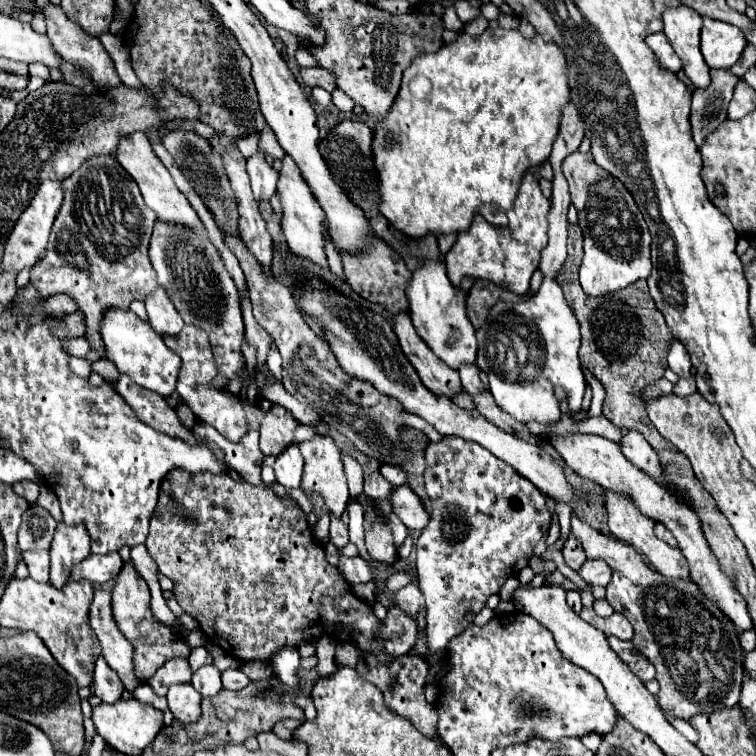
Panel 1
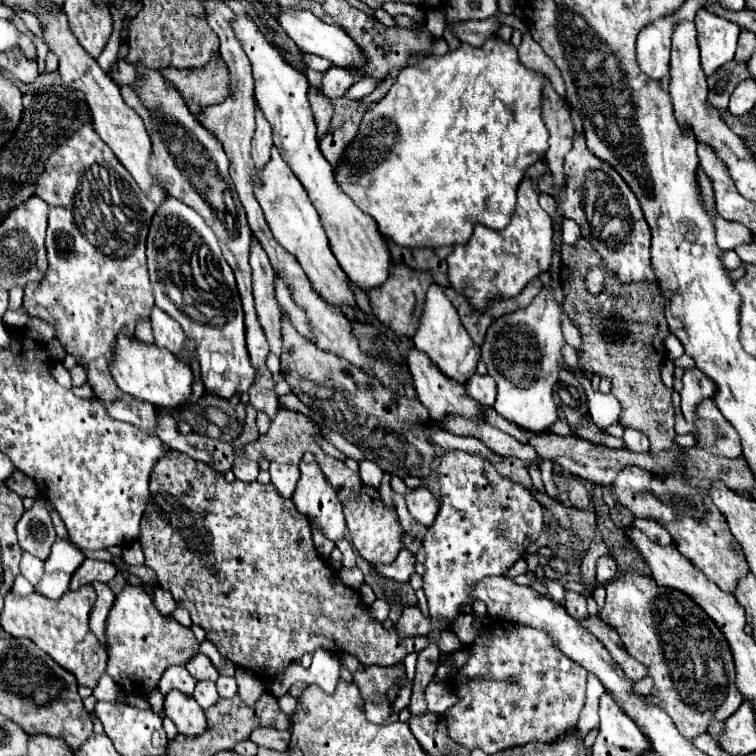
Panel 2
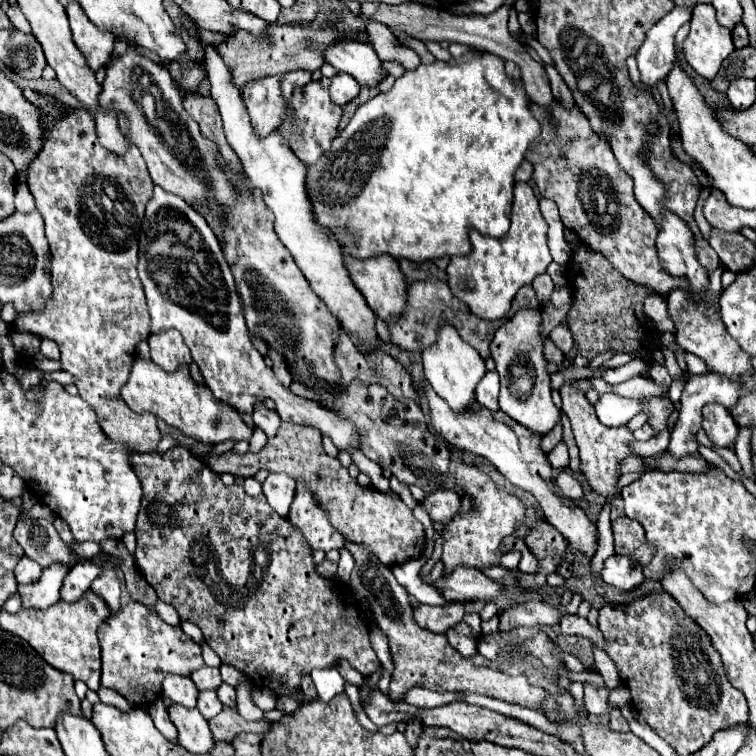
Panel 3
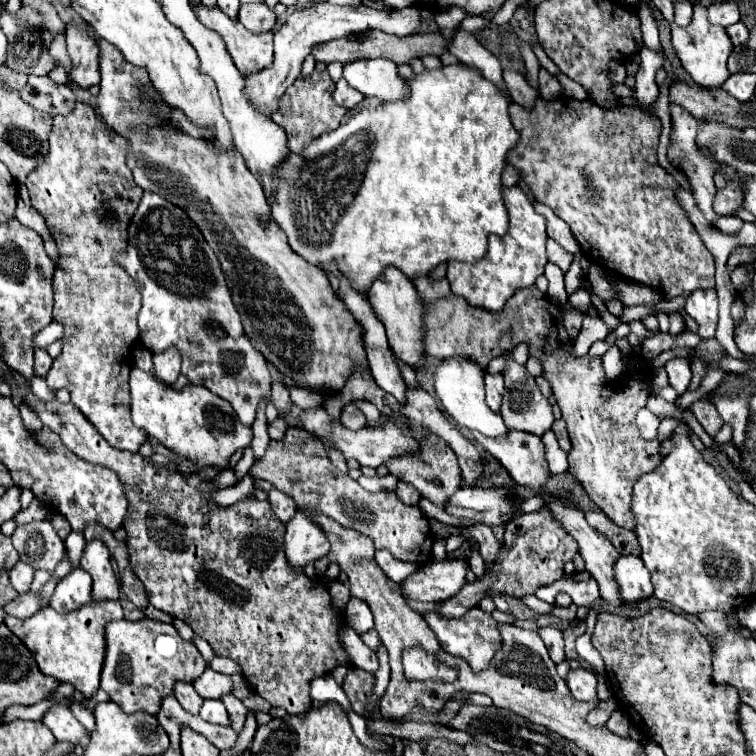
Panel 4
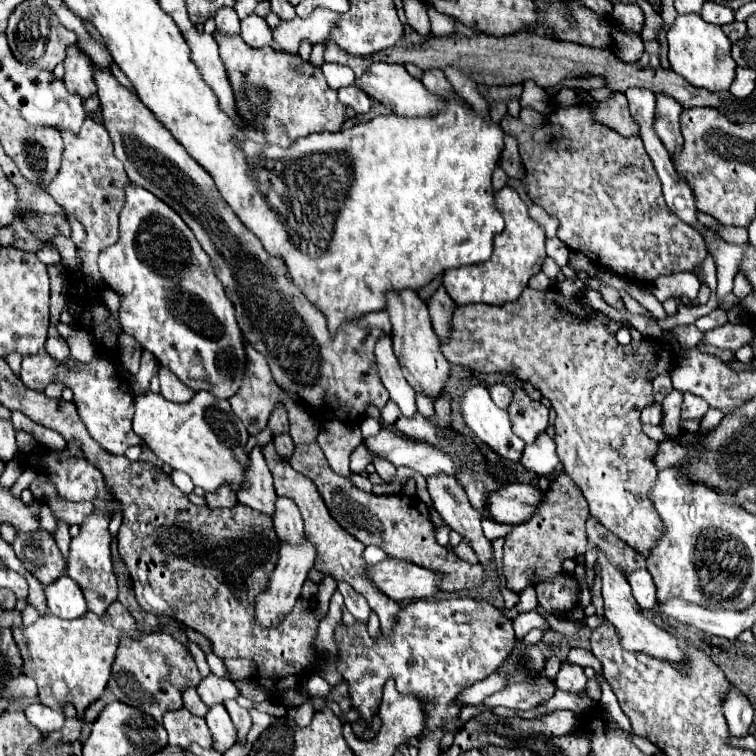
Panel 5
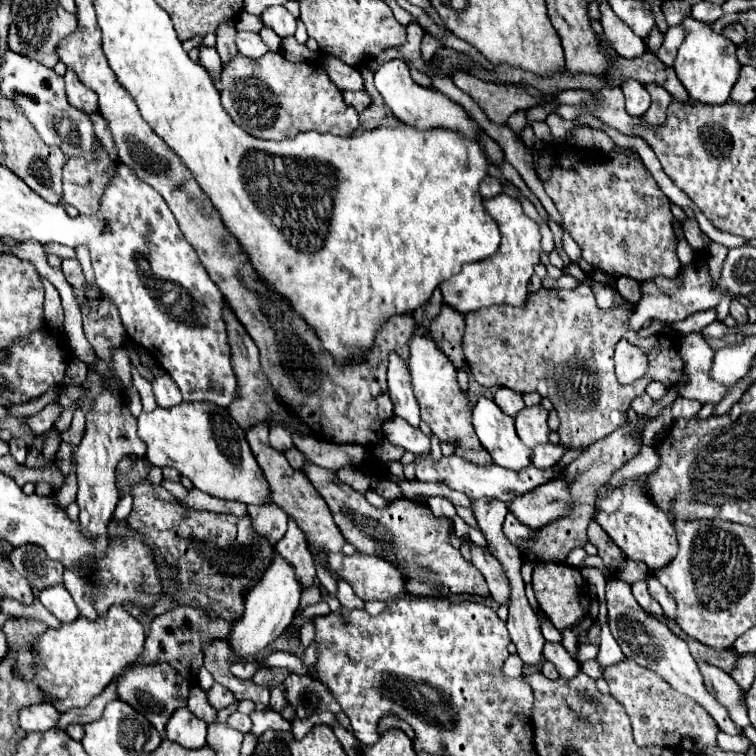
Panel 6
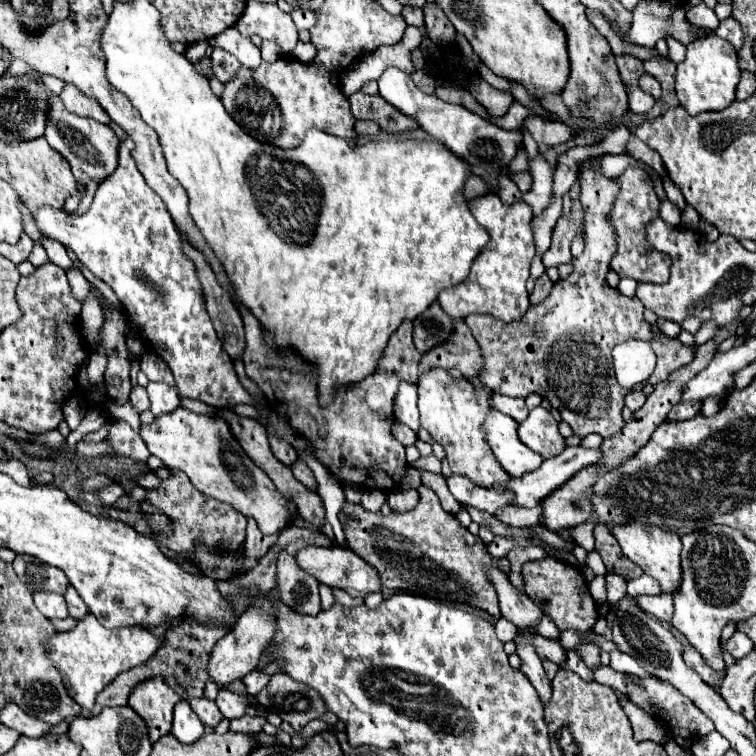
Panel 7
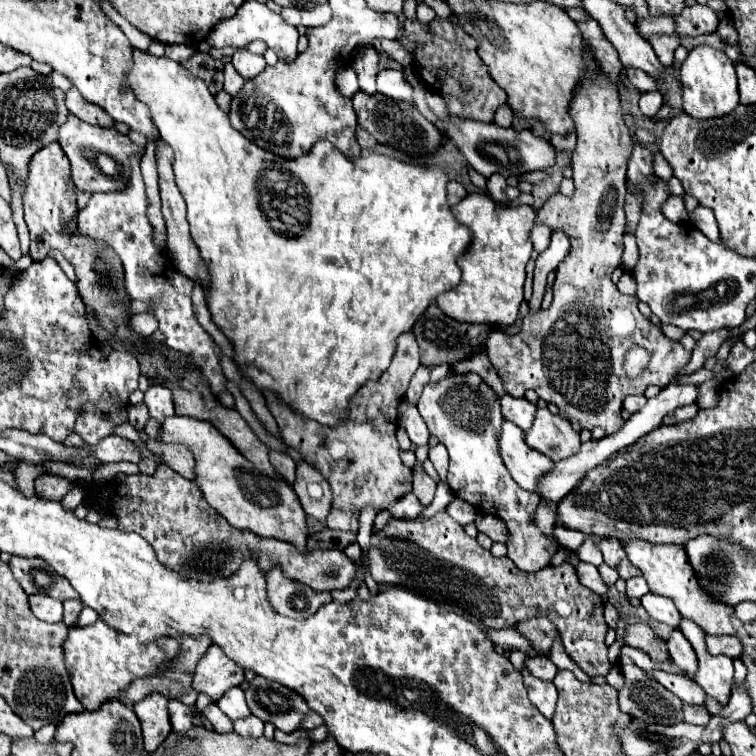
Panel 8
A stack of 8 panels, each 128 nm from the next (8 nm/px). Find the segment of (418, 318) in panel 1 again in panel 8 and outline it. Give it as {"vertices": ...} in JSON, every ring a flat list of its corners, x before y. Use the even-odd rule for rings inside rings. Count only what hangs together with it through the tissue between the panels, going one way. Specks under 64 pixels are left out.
{"vertices":[[504,420,502,424,500,454,514,482,528,492,536,492,538,480,554,466,548,456,528,448,528,444,524,442,524,432,508,420]]}

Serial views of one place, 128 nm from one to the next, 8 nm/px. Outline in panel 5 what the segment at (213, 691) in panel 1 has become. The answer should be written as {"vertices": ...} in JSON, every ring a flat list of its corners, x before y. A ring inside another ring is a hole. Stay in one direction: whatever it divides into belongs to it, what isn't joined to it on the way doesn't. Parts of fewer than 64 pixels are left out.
{"vertices":[[216,704,208,710,206,714,206,724,212,732,212,748,220,754,224,754,228,748,232,748,236,742,238,742,238,734,236,734,236,728,224,708,224,704]]}

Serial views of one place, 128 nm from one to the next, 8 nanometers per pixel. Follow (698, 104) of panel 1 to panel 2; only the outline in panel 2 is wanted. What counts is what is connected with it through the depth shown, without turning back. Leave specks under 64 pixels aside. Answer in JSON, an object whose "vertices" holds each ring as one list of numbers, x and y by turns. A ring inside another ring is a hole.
{"vertices":[[738,60,726,62,712,76,708,76,708,86,710,86,708,102,718,110,726,110,732,90,736,88,736,84,740,84,746,78,750,78,746,62,738,62]]}

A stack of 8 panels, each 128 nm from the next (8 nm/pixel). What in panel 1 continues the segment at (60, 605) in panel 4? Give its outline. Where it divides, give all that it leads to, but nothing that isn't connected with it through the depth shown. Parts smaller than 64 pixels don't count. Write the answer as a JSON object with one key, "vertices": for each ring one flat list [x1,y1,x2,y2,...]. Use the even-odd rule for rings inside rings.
{"vertices":[[118,552,112,554,90,554,84,558,76,568,72,568,72,580,88,580,92,584,104,584,108,580,114,580,120,574,120,556]]}

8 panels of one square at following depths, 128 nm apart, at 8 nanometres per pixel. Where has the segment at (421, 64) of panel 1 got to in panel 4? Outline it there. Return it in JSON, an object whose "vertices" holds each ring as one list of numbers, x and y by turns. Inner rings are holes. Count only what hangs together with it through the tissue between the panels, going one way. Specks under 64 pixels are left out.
{"vertices":[[444,66,440,70,426,70,420,76,414,76,408,80,410,86,410,96,408,100,398,100,398,102,384,102,380,106,368,106,362,108,358,114,354,114,348,124,342,124,334,132,324,132,322,136,314,138,302,154,290,154,284,164,280,164,276,174,262,174,262,190,270,206,270,220,276,222,288,236,290,248,302,256,306,262,324,268,328,262,336,262,338,270,342,272,344,278,348,278,350,286,360,292,362,296,368,296,368,288,372,282,384,272,384,268,394,266,402,274,406,274,410,280,416,276,426,276,430,274,438,264,448,262,448,260,460,260,460,262,478,262,486,256,488,252,488,236,498,234,502,236,508,230,508,214,504,208,502,200,502,182,500,174,506,164,506,154,512,146,516,146,520,134,510,122,508,116,508,98,482,74,472,68,472,66]]}

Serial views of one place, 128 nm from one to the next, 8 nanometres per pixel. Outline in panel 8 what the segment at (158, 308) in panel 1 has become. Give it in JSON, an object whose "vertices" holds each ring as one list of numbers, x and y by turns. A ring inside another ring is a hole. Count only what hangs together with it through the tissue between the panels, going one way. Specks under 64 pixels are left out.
{"vertices":[[150,386,144,404,148,406,150,418,164,422,168,416,174,416,174,404,172,404,172,394,164,386]]}

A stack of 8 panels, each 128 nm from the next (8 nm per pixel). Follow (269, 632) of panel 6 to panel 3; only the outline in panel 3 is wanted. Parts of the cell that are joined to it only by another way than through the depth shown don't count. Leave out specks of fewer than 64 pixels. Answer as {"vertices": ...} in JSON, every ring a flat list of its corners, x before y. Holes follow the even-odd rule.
{"vertices":[[302,480,296,486,296,498,290,506,288,520,302,532,312,550,328,552,344,546,344,536,332,528,326,512,314,504,314,496,304,488]]}

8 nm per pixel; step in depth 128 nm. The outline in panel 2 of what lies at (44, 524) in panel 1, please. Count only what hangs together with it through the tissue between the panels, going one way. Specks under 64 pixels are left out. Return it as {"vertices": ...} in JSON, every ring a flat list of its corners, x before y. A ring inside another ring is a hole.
{"vertices":[[34,498,32,508,24,510,16,524,16,534,24,552,30,552,40,560,48,558,50,546,56,542,56,532,42,498]]}

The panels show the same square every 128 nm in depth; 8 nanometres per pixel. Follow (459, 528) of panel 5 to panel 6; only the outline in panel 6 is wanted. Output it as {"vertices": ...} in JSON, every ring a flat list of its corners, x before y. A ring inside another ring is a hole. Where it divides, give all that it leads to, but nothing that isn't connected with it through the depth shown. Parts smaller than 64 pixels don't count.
{"vertices":[[472,544,470,552,472,552,472,564,486,578,492,598,500,606,504,606,504,604,508,606,510,604,510,584,508,584,508,578,504,576,504,570,500,568,500,562,486,548,478,548,476,544]]}

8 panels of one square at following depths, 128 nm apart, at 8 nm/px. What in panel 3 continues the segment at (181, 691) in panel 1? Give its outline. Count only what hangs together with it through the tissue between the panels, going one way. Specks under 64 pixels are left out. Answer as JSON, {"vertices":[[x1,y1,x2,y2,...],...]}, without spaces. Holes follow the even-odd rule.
{"vertices":[[174,704,170,708,170,720,178,728,178,744,196,754,206,754,214,748,214,738,208,728,208,722,204,716,200,716,198,708,182,708]]}

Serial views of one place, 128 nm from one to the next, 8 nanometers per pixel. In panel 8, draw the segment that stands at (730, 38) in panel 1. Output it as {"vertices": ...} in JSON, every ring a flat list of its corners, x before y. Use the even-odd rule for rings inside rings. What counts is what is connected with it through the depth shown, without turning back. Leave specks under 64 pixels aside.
{"vertices":[[696,46,680,66,680,82,684,92,684,112,696,120,720,118,738,106,738,80,734,62,720,50,710,46]]}

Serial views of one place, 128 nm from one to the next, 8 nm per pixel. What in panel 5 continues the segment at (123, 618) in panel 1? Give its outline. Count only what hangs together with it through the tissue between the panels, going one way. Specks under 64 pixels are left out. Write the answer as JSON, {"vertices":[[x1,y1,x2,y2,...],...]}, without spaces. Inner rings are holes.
{"vertices":[[148,632,140,634,140,640,124,638,118,646,116,660,112,664,112,678,108,682,108,690,124,702,146,714,150,714,156,722,162,722,162,716,170,710,178,710,182,706,182,692,186,688,196,688,200,684,200,672,196,668,194,658,186,652,186,648,164,632]]}

